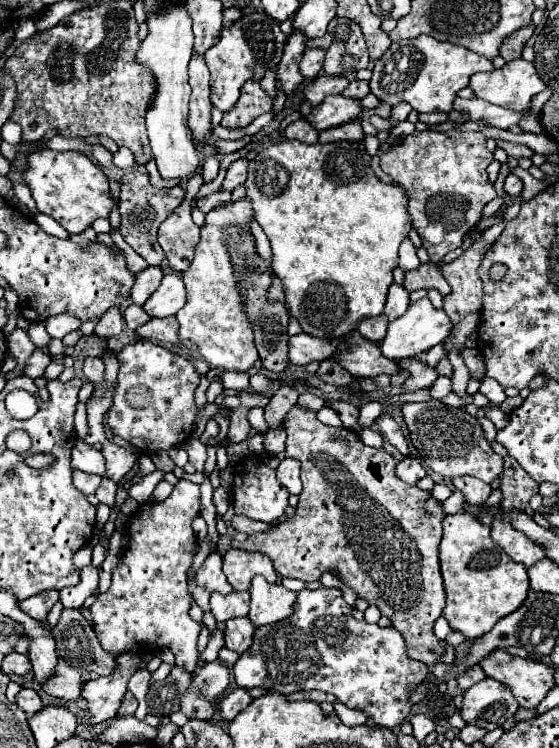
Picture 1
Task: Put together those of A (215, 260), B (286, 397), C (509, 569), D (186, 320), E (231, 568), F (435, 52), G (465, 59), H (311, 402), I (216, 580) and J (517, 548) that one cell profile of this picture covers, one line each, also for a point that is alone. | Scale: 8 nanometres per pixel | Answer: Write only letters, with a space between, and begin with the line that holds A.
A D
B
C
E
F G
H
I
J

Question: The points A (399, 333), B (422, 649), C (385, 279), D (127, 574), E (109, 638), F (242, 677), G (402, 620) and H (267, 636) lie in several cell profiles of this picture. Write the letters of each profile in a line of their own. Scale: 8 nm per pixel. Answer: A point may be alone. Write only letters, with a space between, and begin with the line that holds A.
A
B G
C
D E
F H

